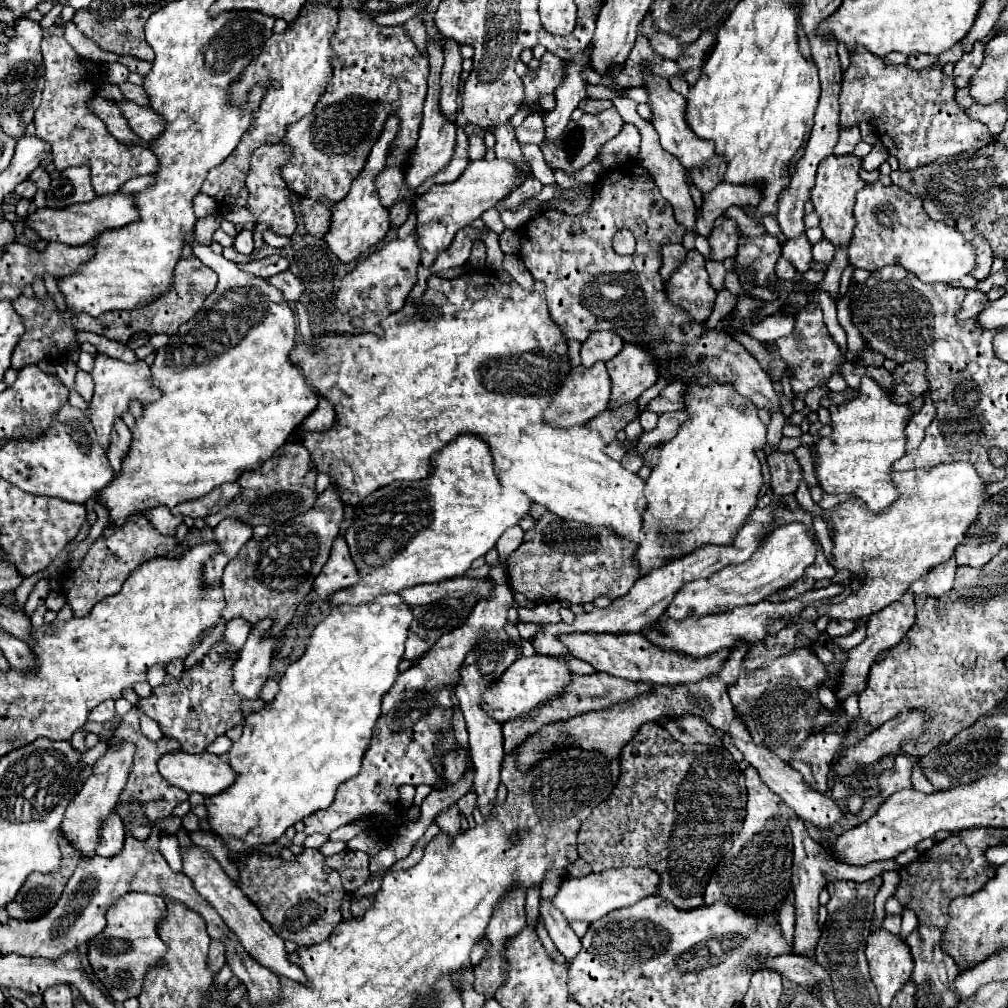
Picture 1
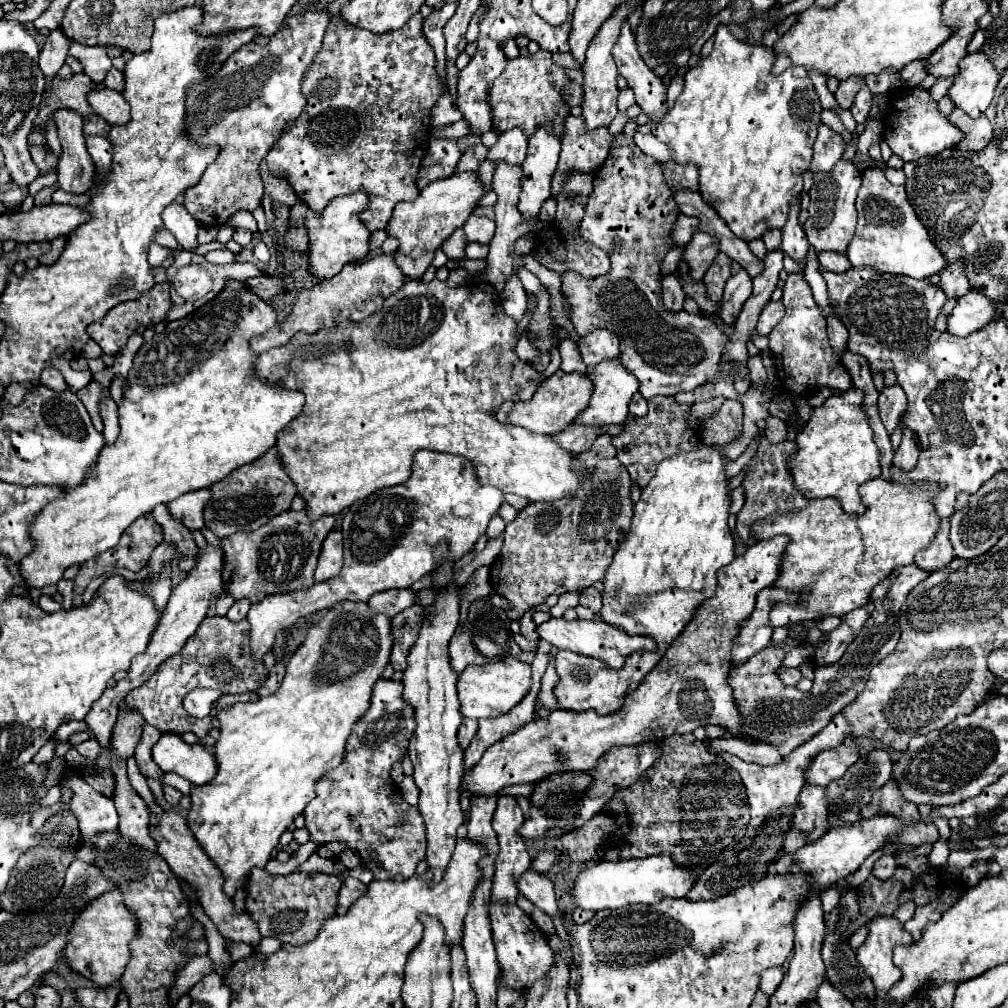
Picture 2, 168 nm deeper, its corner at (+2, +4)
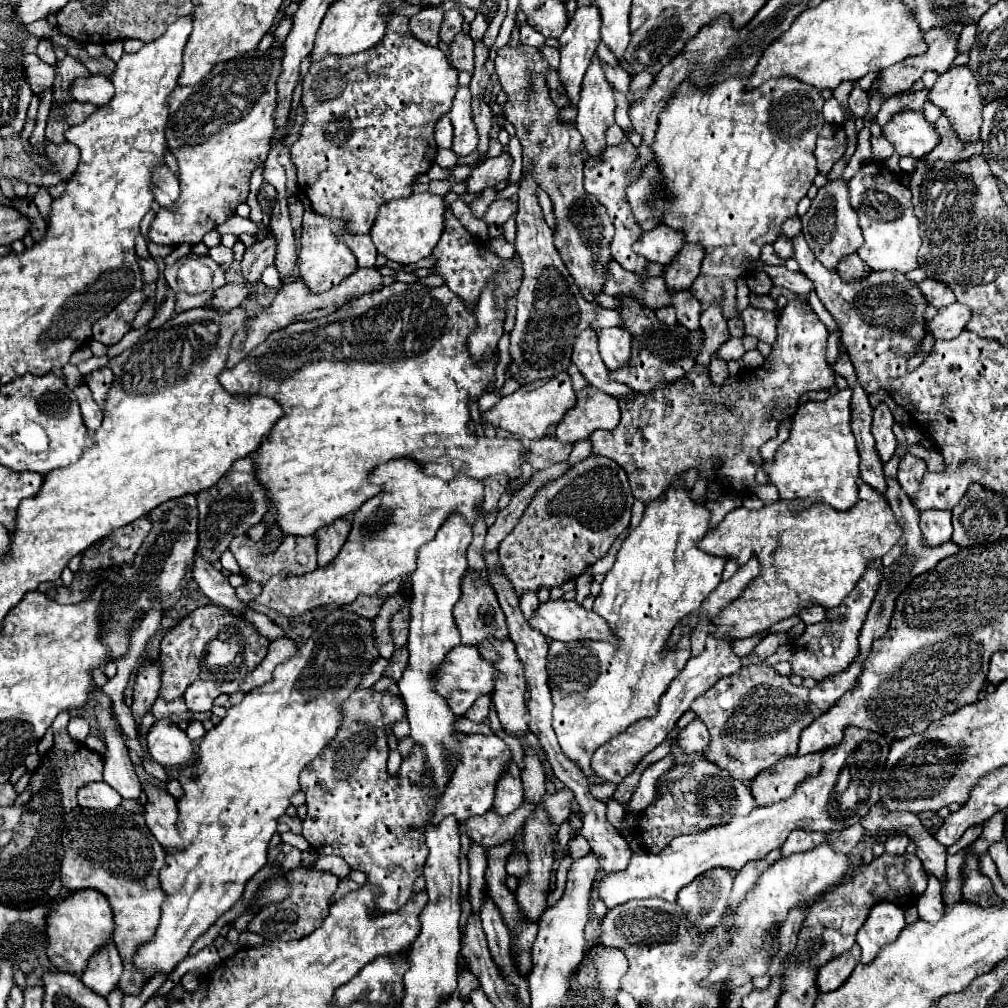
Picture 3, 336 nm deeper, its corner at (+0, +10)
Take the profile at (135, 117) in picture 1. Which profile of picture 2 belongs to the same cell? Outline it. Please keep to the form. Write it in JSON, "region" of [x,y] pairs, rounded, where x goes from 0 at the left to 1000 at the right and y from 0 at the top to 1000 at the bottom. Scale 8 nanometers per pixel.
{"region":[[[91,89],[87,93],[89,105],[111,125],[125,125],[129,119],[129,105],[125,97],[115,89]]]}

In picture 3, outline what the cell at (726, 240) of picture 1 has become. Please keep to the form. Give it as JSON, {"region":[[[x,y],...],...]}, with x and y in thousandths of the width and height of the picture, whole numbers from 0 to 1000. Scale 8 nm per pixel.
{"region":[[[679,242],[677,248],[669,254],[665,262],[659,264],[657,276],[661,278],[663,288],[683,288],[694,270],[698,256],[698,246],[692,242]]]}

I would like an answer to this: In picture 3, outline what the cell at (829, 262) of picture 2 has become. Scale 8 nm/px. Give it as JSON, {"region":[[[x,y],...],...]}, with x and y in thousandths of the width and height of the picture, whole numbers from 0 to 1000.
{"region":[[[843,252],[831,262],[829,270],[835,274],[835,278],[841,280],[841,278],[853,278],[855,274],[859,274],[859,270],[863,270],[863,266],[851,256],[851,252]]]}

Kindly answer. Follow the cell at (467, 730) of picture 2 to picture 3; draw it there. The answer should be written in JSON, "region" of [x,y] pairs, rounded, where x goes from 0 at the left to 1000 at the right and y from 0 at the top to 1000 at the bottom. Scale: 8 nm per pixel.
{"region":[[[478,690],[478,694],[474,694],[474,698],[470,698],[470,702],[466,702],[466,706],[462,706],[460,710],[468,716],[480,716],[484,712],[486,706],[486,690]]]}

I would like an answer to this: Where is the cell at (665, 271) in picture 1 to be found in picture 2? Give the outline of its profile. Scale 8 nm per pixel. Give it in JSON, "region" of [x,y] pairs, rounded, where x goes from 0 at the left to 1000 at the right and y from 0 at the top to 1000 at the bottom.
{"region":[[[667,270],[667,272],[661,272],[657,276],[657,296],[659,296],[659,304],[661,308],[667,308],[667,310],[673,310],[681,298],[681,292],[673,280],[673,274]]]}

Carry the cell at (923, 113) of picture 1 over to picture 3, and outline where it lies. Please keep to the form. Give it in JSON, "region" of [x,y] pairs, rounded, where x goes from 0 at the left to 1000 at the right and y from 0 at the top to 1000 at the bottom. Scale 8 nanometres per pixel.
{"region":[[[897,109],[887,113],[885,119],[875,125],[875,135],[887,145],[893,155],[915,157],[931,143],[931,133],[915,111]]]}

